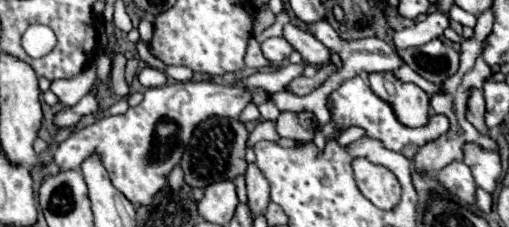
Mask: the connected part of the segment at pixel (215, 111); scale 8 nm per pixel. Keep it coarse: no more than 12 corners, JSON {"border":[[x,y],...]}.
{"border":[[212,82],[150,88],[76,130],[60,170],[100,152],[112,184],[150,204],[196,124],[254,94]]}

